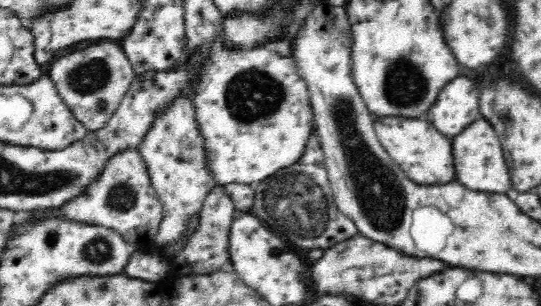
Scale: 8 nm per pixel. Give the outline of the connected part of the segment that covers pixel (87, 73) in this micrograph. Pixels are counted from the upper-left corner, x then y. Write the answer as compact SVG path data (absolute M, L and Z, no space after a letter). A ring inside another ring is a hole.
M99 42L62 56L50 64L48 77L63 98L75 119L86 129L97 131L107 125L117 111L131 81L136 77L119 42Z

